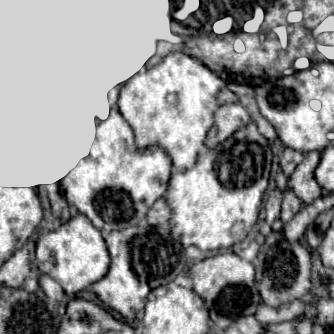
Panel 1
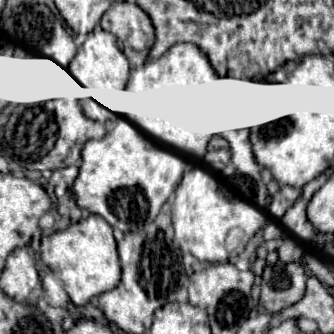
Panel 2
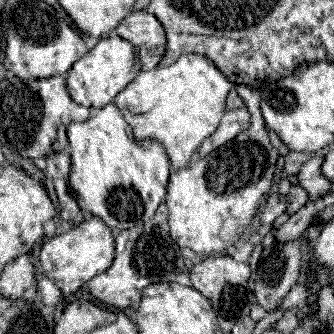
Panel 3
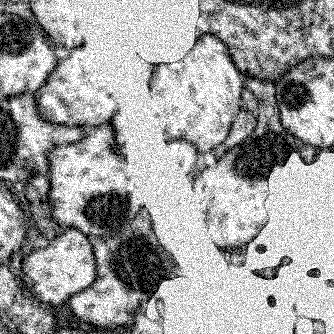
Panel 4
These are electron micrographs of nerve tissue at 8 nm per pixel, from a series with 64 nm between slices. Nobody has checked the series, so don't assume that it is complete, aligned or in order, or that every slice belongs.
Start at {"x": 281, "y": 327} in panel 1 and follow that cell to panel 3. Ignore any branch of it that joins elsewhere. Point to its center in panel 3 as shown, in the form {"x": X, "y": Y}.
{"x": 289, "y": 321}

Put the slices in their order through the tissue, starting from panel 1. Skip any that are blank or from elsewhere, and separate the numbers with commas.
1, 3, 2, 4

